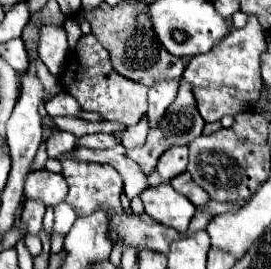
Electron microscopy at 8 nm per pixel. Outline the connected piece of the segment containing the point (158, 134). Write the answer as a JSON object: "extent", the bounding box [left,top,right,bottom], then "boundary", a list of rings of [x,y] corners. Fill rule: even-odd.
{"extent":[128,77,204,173],"boundary":[[[180,77],[180,87],[178,87],[176,101],[166,109],[166,113],[164,113],[162,121],[158,123],[158,127],[154,131],[148,131],[144,147],[128,149],[128,157],[138,161],[138,165],[150,173],[156,167],[156,161],[160,159],[160,155],[170,145],[188,145],[190,141],[194,141],[202,133],[202,127],[204,127],[204,119],[200,117],[200,113],[196,109],[196,99],[194,99],[194,93],[192,93],[192,85],[184,77]]]}

